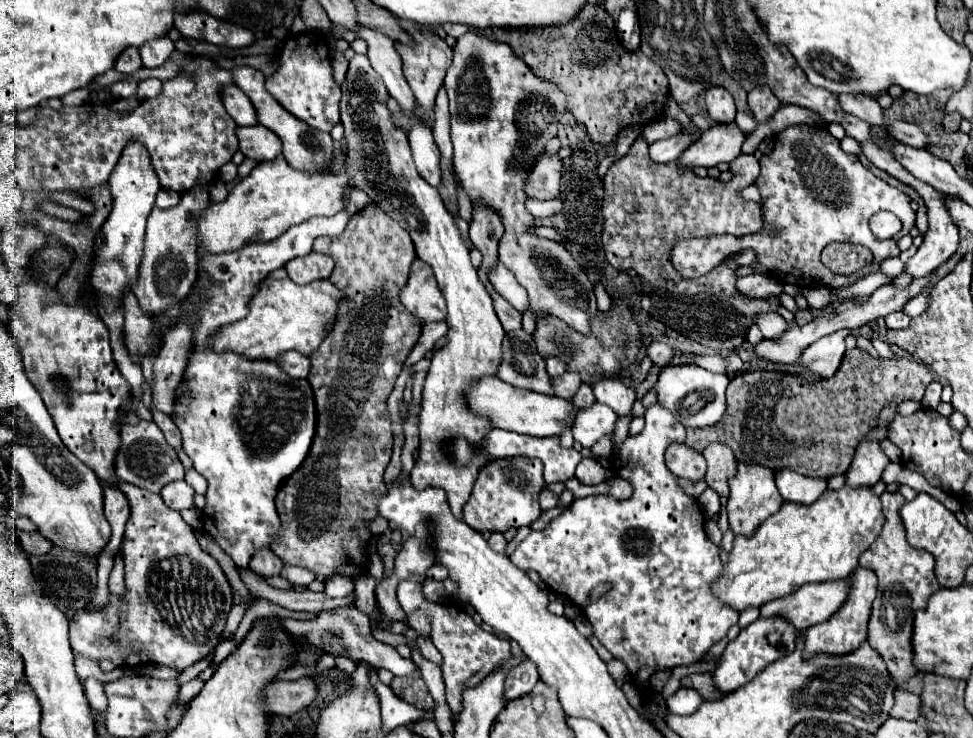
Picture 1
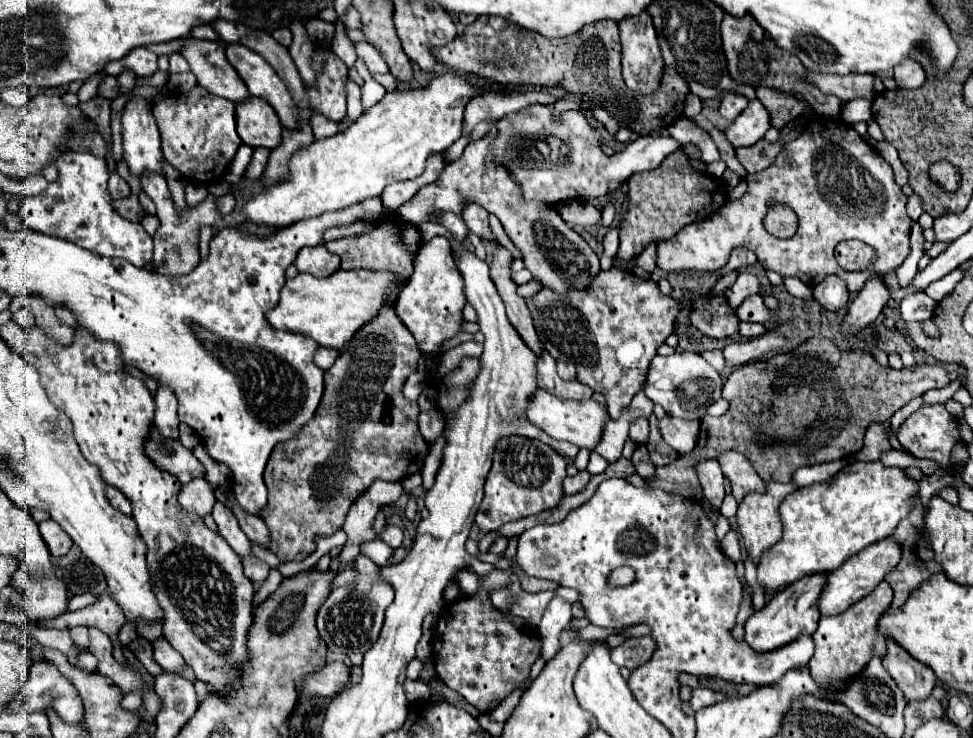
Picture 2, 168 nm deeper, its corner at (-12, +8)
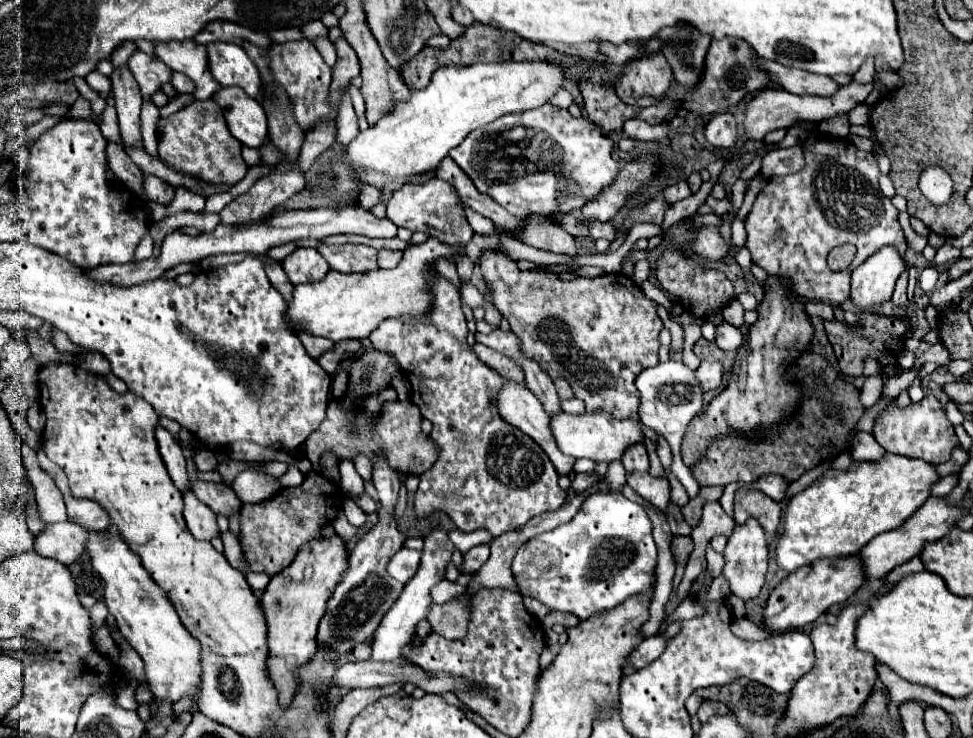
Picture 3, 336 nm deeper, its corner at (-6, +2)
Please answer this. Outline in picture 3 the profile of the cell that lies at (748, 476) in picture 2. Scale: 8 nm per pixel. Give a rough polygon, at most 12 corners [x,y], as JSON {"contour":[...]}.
{"contour":[[738,490],[734,520],[756,518],[768,540],[782,506],[758,490]]}

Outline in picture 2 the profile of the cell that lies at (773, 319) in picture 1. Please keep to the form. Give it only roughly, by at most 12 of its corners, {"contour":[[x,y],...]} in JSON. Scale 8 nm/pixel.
{"contour":[[760,294],[738,306],[742,322],[774,322]]}

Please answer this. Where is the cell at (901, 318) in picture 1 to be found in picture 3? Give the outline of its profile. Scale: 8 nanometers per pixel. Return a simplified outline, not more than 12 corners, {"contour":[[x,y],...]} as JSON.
{"contour":[[902,272],[892,300],[906,310],[908,272]]}

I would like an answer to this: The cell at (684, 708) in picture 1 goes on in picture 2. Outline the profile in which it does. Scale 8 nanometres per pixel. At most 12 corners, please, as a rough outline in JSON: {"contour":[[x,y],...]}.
{"contour":[[694,688],[690,706],[700,710],[726,696],[708,688]]}

